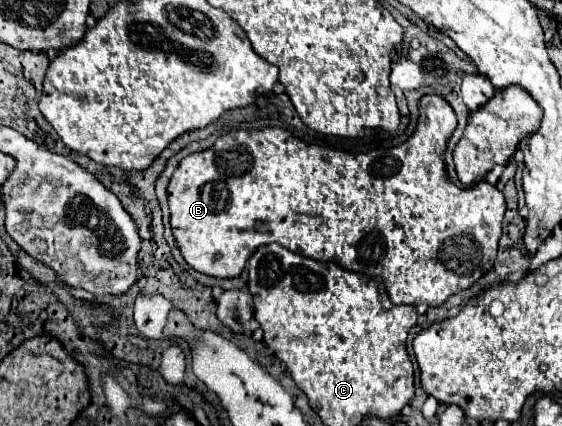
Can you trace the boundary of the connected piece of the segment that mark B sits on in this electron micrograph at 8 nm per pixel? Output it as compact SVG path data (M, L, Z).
M427 94L419 100L419 122L417 122L413 136L407 142L403 142L401 146L395 146L395 148L359 152L355 156L349 152L333 150L333 148L319 148L319 146L303 144L297 138L289 136L289 132L283 128L265 128L265 130L255 130L255 132L237 130L237 132L225 134L209 150L185 156L179 162L175 174L169 182L167 192L169 192L169 208L171 208L171 228L173 228L177 246L181 250L181 256L197 272L203 272L203 274L209 274L215 278L235 278L243 272L243 268L255 248L277 242L283 248L289 248L291 252L297 252L301 256L307 256L307 258L313 258L319 262L335 262L335 264L343 266L345 270L383 278L387 294L393 304L441 306L449 296L469 288L471 284L475 284L483 274L487 274L493 268L493 262L497 256L497 242L499 242L501 230L503 230L503 214L505 214L505 198L493 184L483 180L483 182L477 182L475 186L459 188L447 176L445 162L441 160L441 156L443 156L447 140L451 138L455 128L457 128L457 118L455 118L451 104L443 96Z

